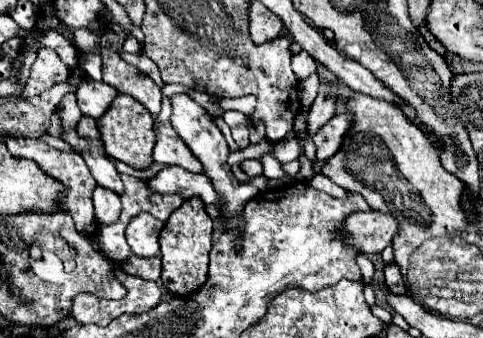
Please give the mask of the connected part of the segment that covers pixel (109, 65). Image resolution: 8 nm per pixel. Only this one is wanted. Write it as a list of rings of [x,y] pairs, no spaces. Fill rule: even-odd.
[[[111,25],[111,31],[107,31],[107,35],[101,37],[103,81],[119,93],[135,97],[155,117],[161,111],[161,91],[151,81],[151,77],[141,77],[133,65],[125,63],[119,57],[119,49],[123,47],[125,37],[127,33],[121,31],[117,25]]]

